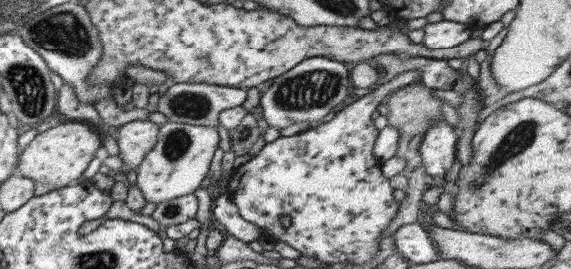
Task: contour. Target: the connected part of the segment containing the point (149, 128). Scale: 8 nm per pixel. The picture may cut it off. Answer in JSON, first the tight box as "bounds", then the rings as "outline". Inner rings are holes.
{"bounds":[113,120,160,171],"outline":[[[133,120],[113,131],[119,146],[121,171],[137,170],[143,158],[155,147],[160,126],[150,120]]]}

